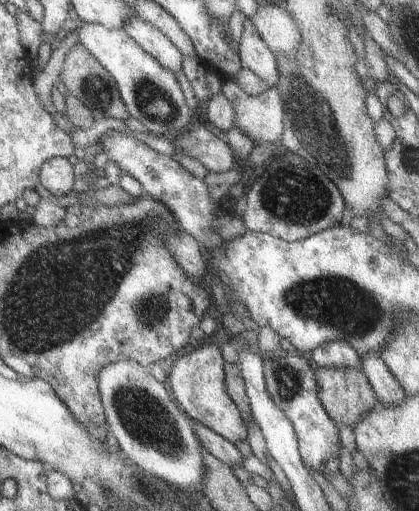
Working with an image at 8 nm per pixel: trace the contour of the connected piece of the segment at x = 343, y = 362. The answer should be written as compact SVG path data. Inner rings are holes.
M348 340L328 341L312 351L312 360L319 367L352 367L362 369L361 356Z

